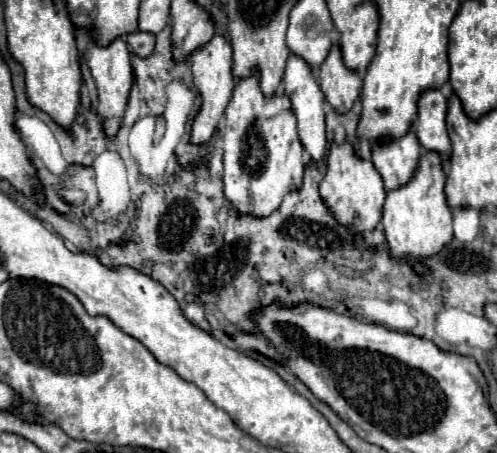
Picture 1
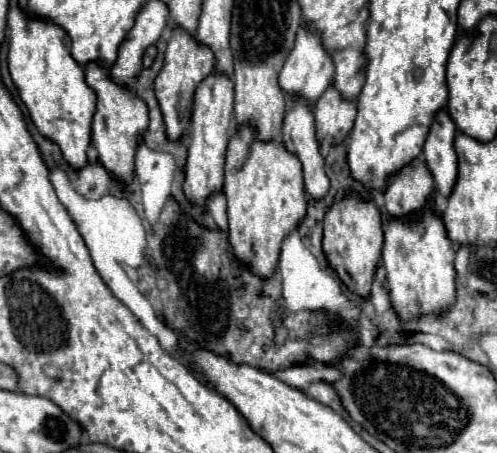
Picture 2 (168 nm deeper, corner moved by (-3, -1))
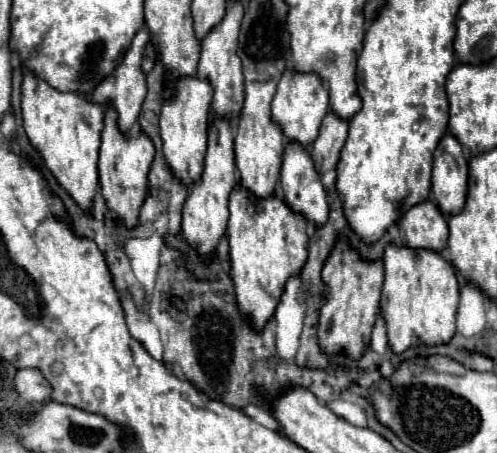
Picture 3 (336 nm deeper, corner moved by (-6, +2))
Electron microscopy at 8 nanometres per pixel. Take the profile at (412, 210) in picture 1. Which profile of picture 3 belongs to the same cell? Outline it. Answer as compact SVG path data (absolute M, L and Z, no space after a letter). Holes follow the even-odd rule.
M390 242L384 250L384 286L382 286L382 312L388 328L388 342L394 352L404 352L410 346L420 342L432 346L448 342L456 332L456 308L458 308L458 272L456 268L440 254L428 248L406 248Z

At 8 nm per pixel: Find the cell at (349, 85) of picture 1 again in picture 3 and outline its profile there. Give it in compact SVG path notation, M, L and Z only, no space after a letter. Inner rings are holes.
M328 110L318 132L318 140L314 140L310 150L316 170L320 174L324 174L326 170L338 164L338 156L342 152L342 144L346 142L346 136L348 136L348 120L340 118L334 110Z

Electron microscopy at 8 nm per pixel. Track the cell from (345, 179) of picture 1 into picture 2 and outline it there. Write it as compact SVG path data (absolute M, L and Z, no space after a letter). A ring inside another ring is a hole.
M345 193L325 215L323 251L329 267L339 275L345 287L363 299L367 299L371 293L373 275L381 261L381 247L383 247L383 229L377 205L361 201L355 193Z

